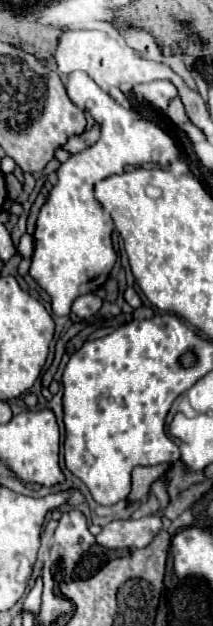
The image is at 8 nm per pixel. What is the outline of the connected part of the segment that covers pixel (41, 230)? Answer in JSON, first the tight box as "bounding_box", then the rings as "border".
{"bounding_box":[29,72,179,316],"border":[[[85,72],[69,74],[65,88],[69,98],[79,108],[87,110],[101,126],[101,138],[57,168],[57,186],[49,192],[37,218],[37,230],[33,234],[35,252],[29,274],[51,296],[51,310],[55,316],[67,316],[77,296],[95,292],[97,286],[105,284],[117,260],[111,242],[113,221],[95,200],[93,184],[111,174],[121,174],[125,166],[139,166],[143,162],[167,166],[171,160],[179,158],[175,142],[159,126],[147,120],[135,120],[129,110],[105,94]]]}

